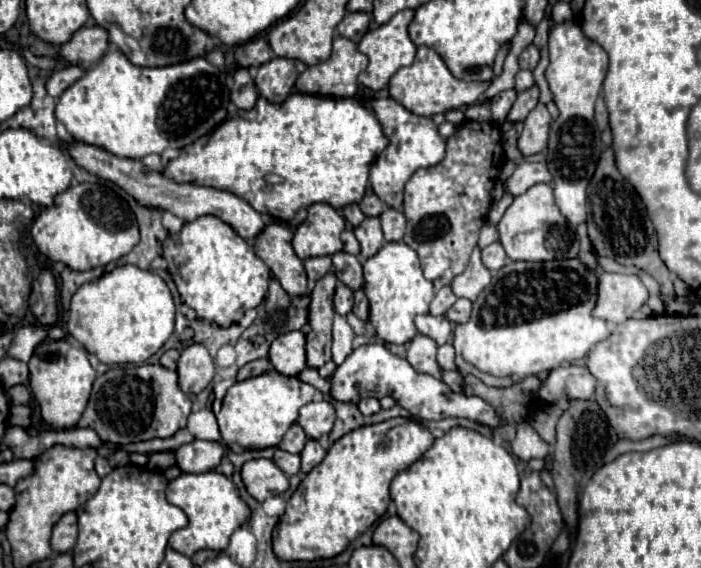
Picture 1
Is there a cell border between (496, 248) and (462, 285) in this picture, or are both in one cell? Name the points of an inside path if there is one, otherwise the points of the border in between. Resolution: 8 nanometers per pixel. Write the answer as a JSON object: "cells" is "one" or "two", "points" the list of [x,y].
{"cells":"two","points":[[481,249],[483,264],[490,271],[492,271]]}

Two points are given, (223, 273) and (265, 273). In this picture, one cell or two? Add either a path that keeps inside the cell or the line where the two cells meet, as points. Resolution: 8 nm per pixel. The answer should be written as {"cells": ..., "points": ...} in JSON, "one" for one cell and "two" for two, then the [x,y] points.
{"cells":"one","points":[[235,266],[240,278],[254,269],[265,271]]}

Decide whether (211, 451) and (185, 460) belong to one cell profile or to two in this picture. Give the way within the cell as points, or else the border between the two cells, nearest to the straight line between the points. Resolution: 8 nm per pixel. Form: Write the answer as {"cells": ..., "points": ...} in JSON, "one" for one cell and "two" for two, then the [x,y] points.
{"cells":"one","points":[[194,468]]}

